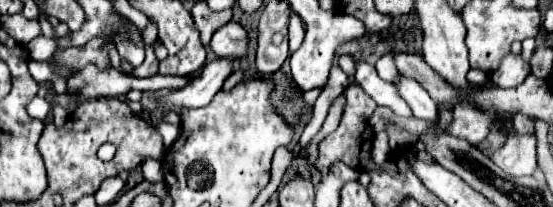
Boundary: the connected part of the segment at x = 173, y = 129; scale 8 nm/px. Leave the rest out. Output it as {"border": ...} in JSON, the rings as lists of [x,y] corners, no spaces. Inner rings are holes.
{"border":[[[163,123],[155,127],[156,131],[162,136],[164,146],[169,148],[180,135],[179,125]]]}

